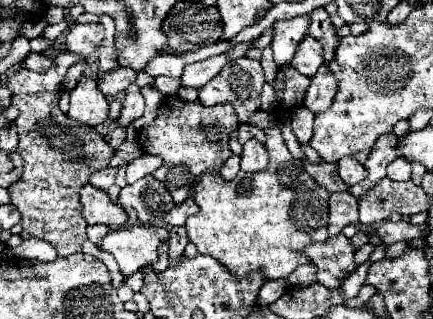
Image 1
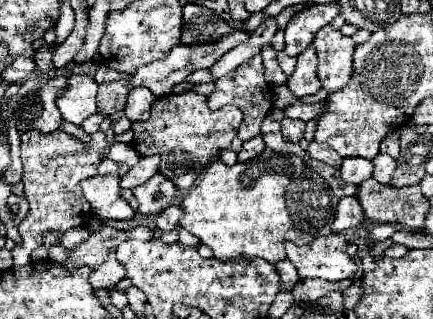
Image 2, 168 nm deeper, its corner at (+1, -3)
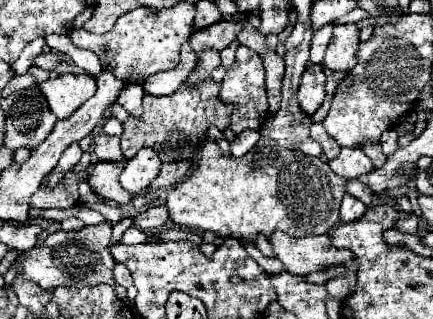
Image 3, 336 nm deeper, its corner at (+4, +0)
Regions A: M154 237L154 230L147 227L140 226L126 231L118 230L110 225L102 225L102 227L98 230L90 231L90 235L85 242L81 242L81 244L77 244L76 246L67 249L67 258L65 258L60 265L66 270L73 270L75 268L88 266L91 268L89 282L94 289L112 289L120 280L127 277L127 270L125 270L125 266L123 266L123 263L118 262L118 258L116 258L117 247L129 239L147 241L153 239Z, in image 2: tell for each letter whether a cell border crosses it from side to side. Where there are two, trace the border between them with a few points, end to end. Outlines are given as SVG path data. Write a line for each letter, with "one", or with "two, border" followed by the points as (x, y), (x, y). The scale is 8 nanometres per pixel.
A: one

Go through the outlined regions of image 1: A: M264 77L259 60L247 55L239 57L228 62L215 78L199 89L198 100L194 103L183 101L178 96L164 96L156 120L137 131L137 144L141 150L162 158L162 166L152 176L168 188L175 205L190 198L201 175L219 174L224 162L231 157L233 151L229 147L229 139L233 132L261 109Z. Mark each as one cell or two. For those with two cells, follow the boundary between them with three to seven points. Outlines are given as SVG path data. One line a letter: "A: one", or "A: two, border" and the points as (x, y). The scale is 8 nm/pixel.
A: two, border (196, 100), (208, 106), (228, 102), (233, 107), (239, 123)

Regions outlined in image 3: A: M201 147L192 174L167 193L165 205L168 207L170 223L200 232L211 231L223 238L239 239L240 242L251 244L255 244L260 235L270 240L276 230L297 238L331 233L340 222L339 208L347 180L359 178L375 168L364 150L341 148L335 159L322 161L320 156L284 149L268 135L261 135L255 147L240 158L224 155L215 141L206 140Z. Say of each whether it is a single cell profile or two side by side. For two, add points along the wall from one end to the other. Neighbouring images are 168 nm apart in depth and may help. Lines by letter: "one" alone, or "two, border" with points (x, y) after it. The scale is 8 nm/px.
A: two, border (327, 161), (327, 165), (346, 180)

